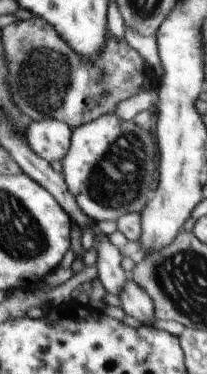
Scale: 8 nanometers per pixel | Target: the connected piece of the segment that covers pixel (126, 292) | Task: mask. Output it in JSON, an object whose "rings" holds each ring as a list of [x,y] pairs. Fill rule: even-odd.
{"rings":[[[131,278],[125,282],[119,294],[122,309],[128,316],[147,324],[154,324],[154,303],[150,295]]]}

